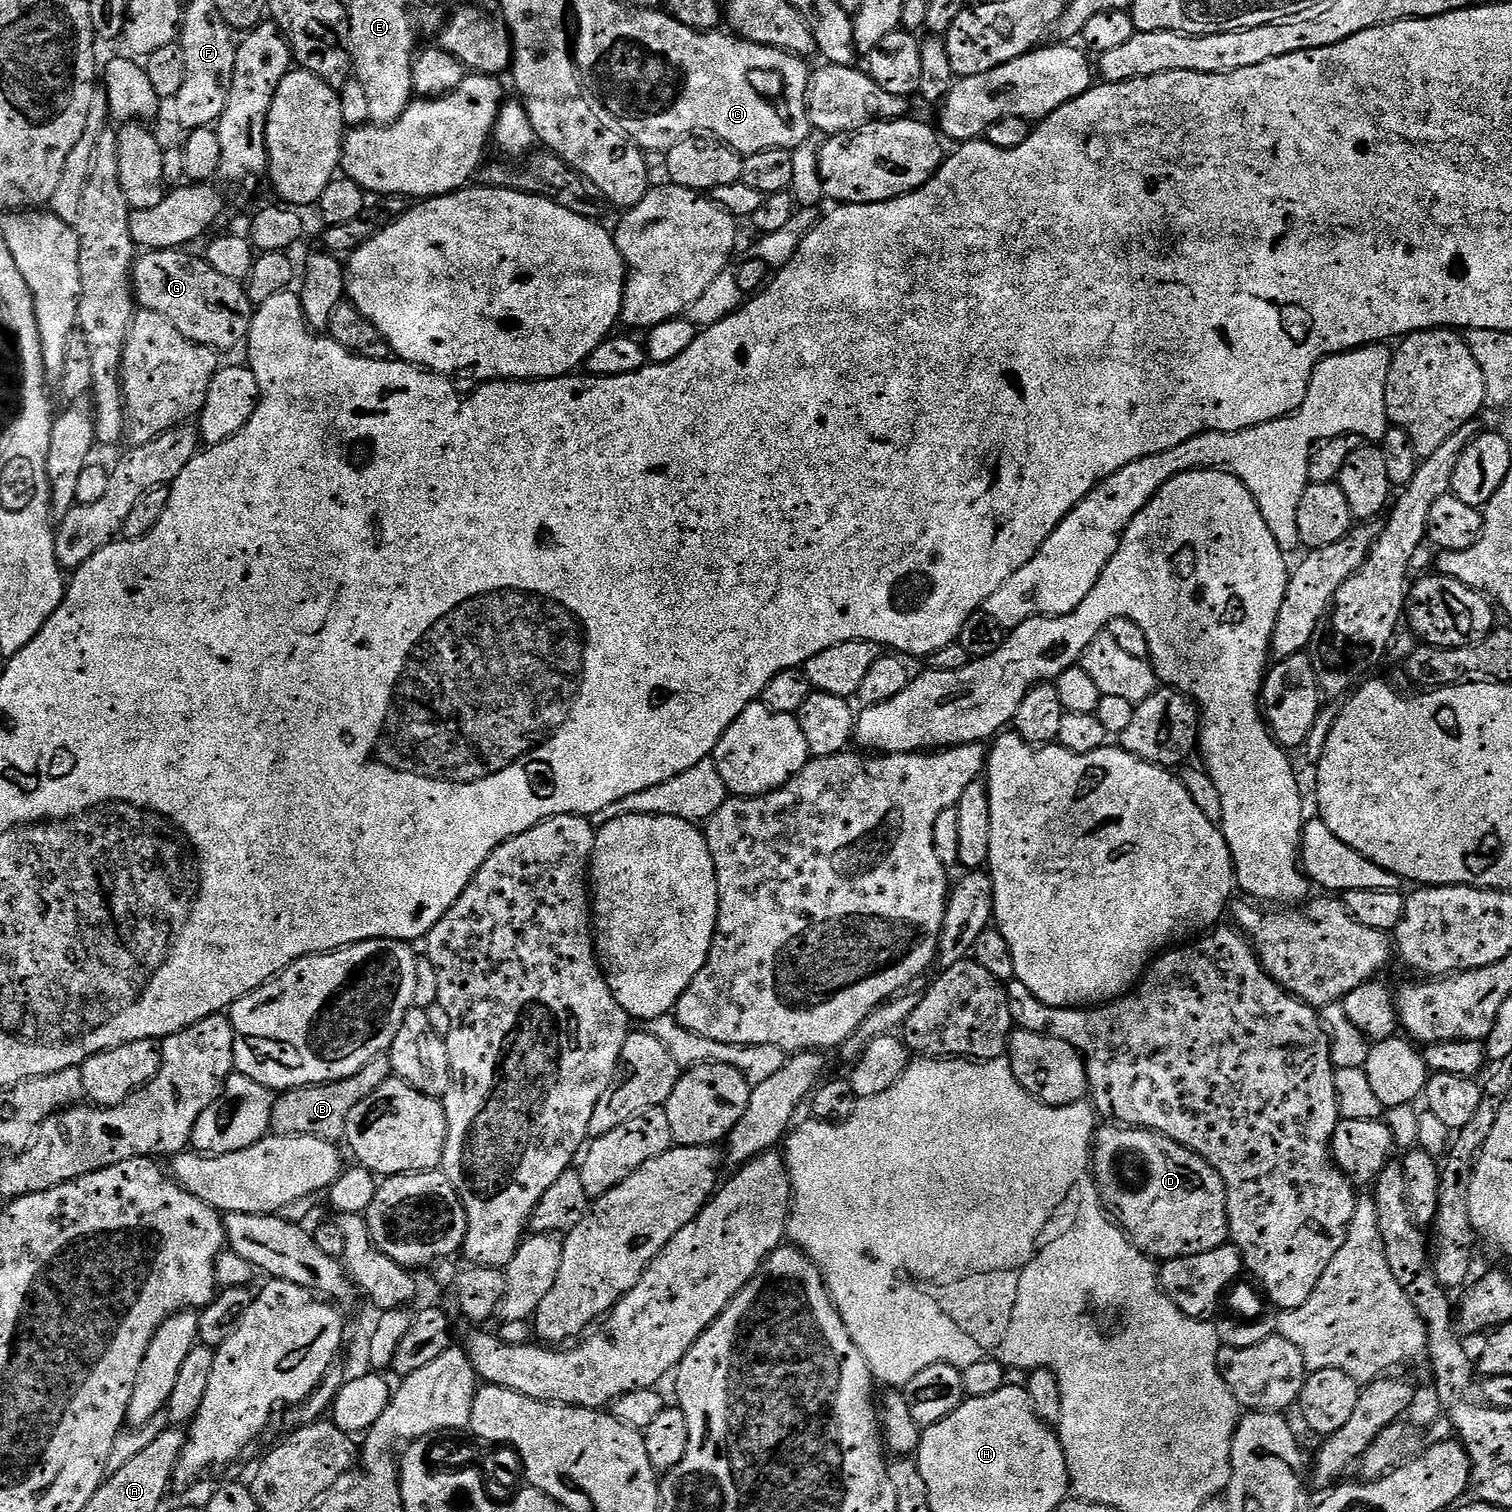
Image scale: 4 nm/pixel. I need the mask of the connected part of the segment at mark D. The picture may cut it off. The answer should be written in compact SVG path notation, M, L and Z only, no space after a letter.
M1119 1122L1097 1127L1092 1138L1090 1167L1105 1209L1124 1229L1132 1245L1144 1255L1163 1262L1179 1256L1202 1254L1229 1243L1228 1199L1219 1174L1197 1152L1150 1128L1134 1128Z

